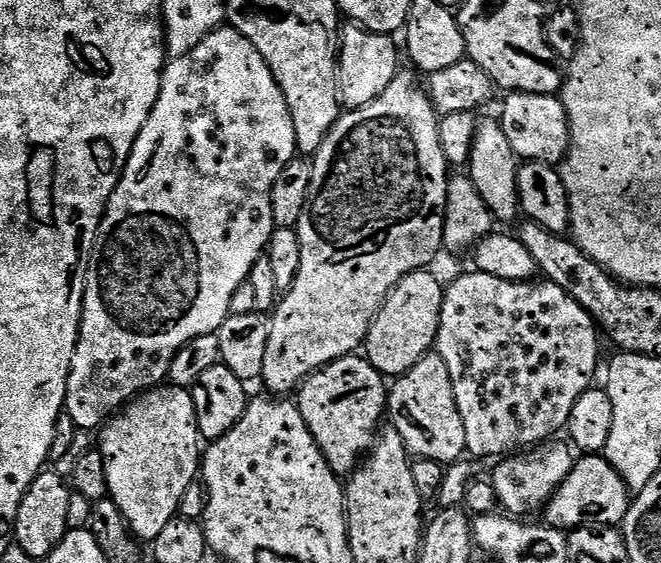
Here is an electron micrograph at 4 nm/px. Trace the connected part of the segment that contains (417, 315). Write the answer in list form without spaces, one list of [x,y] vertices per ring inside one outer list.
[[[432,270],[411,272],[392,288],[379,314],[368,331],[366,359],[378,369],[381,376],[404,376],[424,356],[435,349],[438,326],[442,318],[445,285],[440,284]]]

